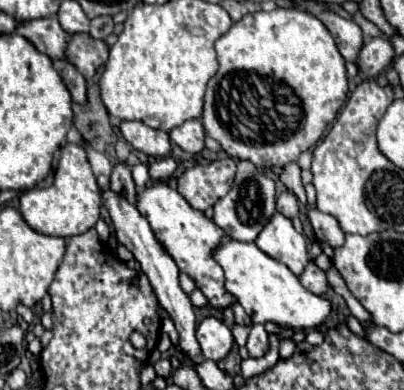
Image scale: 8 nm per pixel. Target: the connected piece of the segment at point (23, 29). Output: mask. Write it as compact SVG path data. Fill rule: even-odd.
M48 16L48 18L40 18L40 20L28 20L16 32L22 34L24 38L28 38L40 52L48 54L50 58L66 60L64 48L68 46L70 34L66 34L62 30L56 16Z

